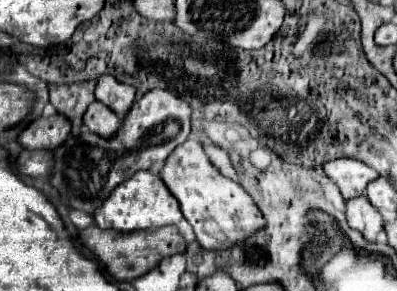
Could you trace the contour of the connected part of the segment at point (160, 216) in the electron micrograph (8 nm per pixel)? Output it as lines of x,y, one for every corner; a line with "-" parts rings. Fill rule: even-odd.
142,175
142,179
138,181
122,181
112,195
108,197
108,201
104,201
104,205
100,207
100,211
94,213
94,221
100,229
116,229
122,233
130,233
130,231
142,231
142,229
158,229
164,225
174,225
182,219
180,213
180,205
176,201
176,197
172,197
172,193
168,191
168,187
164,185
164,181
158,175

